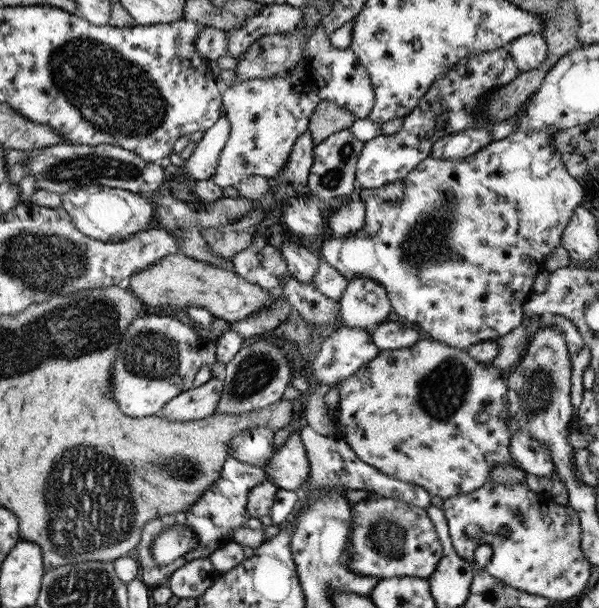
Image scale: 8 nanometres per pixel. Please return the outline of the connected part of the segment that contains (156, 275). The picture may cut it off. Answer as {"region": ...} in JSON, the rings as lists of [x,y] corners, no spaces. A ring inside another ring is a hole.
{"region":[[[169,253],[163,259],[131,273],[124,286],[131,289],[145,306],[178,305],[179,307],[203,307],[215,318],[226,322],[243,321],[261,309],[267,309],[273,300],[273,292],[238,276],[234,271],[194,260],[184,253]]]}

